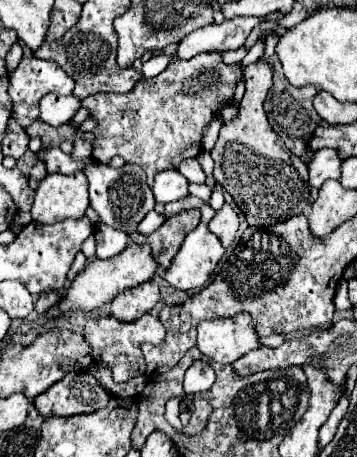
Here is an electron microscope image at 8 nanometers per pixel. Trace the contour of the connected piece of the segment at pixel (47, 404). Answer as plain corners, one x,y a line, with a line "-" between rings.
70,372
64,376
60,382
52,384
46,392
34,398
34,406
42,416
72,416
72,414
84,414
84,412
94,412
96,408
104,408
108,404
108,392
92,382
92,378
84,372

